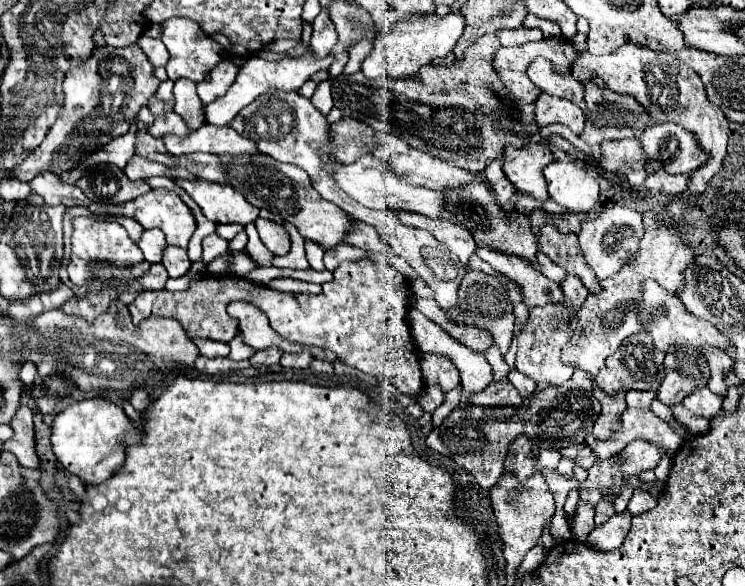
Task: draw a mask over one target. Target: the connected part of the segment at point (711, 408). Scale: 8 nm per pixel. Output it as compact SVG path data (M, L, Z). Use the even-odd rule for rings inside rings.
M707 387L697 389L697 391L693 391L689 397L683 399L683 405L685 405L689 411L693 411L695 415L707 417L707 419L713 419L713 417L721 411L721 403L723 403L723 397L711 393Z

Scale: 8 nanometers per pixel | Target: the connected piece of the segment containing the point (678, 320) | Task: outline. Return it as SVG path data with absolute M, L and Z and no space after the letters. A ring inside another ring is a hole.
M647 279L643 283L643 289L645 289L645 293L643 293L643 303L641 303L641 315L653 319L651 323L647 323L647 333L651 333L655 347L659 351L665 351L665 367L677 369L685 375L699 375L697 373L697 357L701 355L699 347L703 343L711 343L711 345L717 345L723 349L727 345L725 335L715 331L715 327L711 323L697 319L693 313L689 313L679 297L669 295L653 279Z

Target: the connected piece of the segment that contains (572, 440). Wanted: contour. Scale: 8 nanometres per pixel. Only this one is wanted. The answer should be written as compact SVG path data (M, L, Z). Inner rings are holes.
M575 369L573 377L559 387L545 387L543 391L535 391L531 399L525 399L521 409L513 407L467 407L455 409L443 425L435 427L433 433L427 435L425 443L433 451L453 459L459 467L467 469L483 489L491 489L503 469L503 459L507 457L507 449L511 439L517 435L529 435L541 449L563 449L569 445L579 445L585 441L587 433L591 433L597 417L601 413L601 403L593 395L591 375Z

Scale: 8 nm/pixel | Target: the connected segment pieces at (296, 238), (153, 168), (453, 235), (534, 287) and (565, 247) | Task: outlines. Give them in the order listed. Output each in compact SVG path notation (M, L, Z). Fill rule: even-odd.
M284 221L283 226L287 231L289 231L291 247L287 255L283 257L273 257L273 265L277 267L291 267L291 269L307 269L309 263L307 263L307 257L305 257L305 239L300 235L297 228L291 224Z
M135 155L135 159L131 159L131 163L127 163L127 167L123 171L131 179L149 179L149 177L155 177L155 175L163 175L163 177L169 177L169 179L175 177L173 169L165 167L163 163L147 161L147 159L137 157L137 155Z
M397 211L397 217L403 225L411 225L411 227L419 227L429 231L439 243L447 245L447 249L451 253L455 253L465 265L469 263L469 257L473 253L473 247L477 247L477 243L473 241L471 233L465 231L465 227L457 225L451 219L443 219L443 217L425 217L425 215L415 215L411 211Z
M477 247L475 253L481 259L485 259L493 269L497 269L501 275L509 277L521 287L521 295L527 307L533 309L543 307L547 303L563 301L561 285L533 269L531 263L527 263L527 259L519 259L517 255L503 255L501 251L489 247Z
M545 225L541 229L541 249L553 263L561 265L567 273L575 273L589 289L589 293L597 293L601 289L593 269L585 261L577 235L561 235L553 225Z

